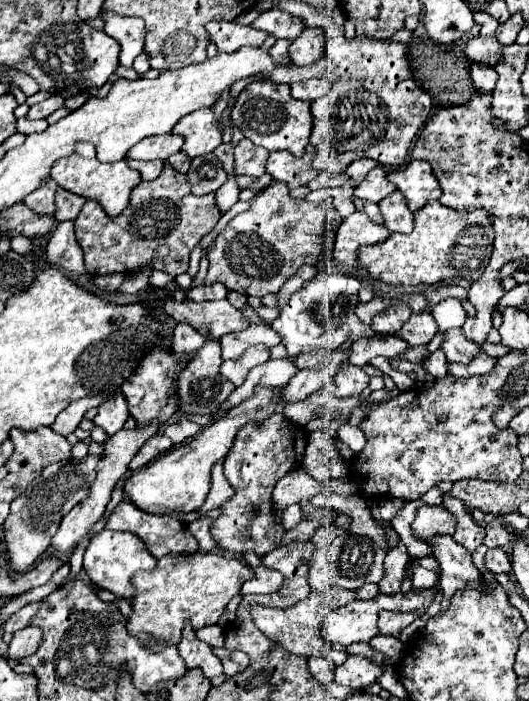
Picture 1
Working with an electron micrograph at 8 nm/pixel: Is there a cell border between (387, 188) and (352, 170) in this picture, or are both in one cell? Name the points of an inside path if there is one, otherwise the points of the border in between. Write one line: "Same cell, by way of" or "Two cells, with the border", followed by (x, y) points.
Two cells, with the border (356, 185), (360, 185), (363, 182), (363, 179), (365, 179), (365, 177), (367, 177), (367, 175), (380, 164)

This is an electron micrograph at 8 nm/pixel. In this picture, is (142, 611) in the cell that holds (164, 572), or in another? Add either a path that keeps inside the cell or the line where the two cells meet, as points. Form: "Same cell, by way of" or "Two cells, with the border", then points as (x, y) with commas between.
Same cell, by way of (144, 614)

